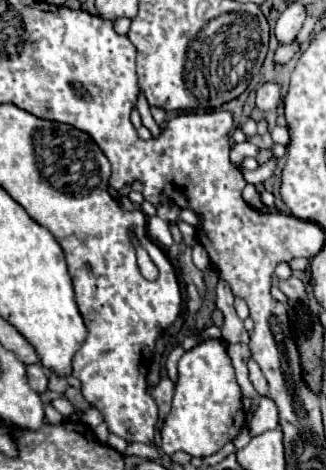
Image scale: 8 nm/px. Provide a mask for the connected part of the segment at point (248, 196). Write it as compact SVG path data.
M248 184L248 186L244 188L242 196L244 196L244 200L246 200L252 208L256 208L256 210L262 210L262 208L264 208L264 204L260 202L260 196L258 196L258 192L256 192L256 188L254 188L252 184Z

